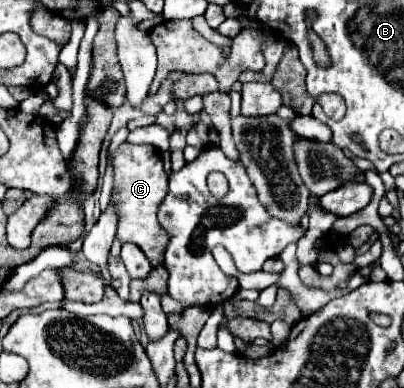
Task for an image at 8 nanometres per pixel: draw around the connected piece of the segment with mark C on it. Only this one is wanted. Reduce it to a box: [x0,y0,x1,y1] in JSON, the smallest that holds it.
[114,143,168,265]

